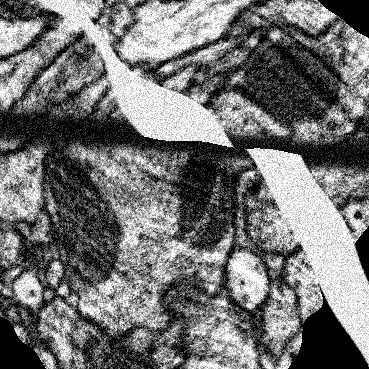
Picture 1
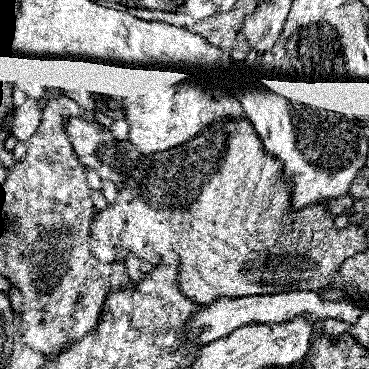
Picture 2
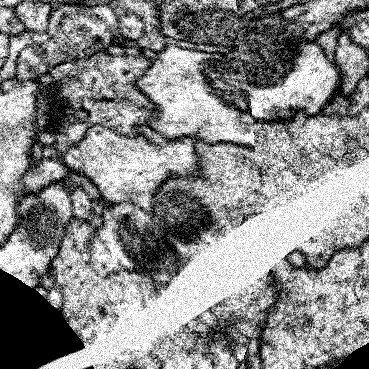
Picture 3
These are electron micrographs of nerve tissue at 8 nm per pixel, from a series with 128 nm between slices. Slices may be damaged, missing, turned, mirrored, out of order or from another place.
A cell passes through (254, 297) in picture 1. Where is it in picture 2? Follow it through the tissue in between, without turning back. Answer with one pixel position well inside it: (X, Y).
(220, 318)

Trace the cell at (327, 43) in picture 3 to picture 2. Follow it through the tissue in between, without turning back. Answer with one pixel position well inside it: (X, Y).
(360, 187)

